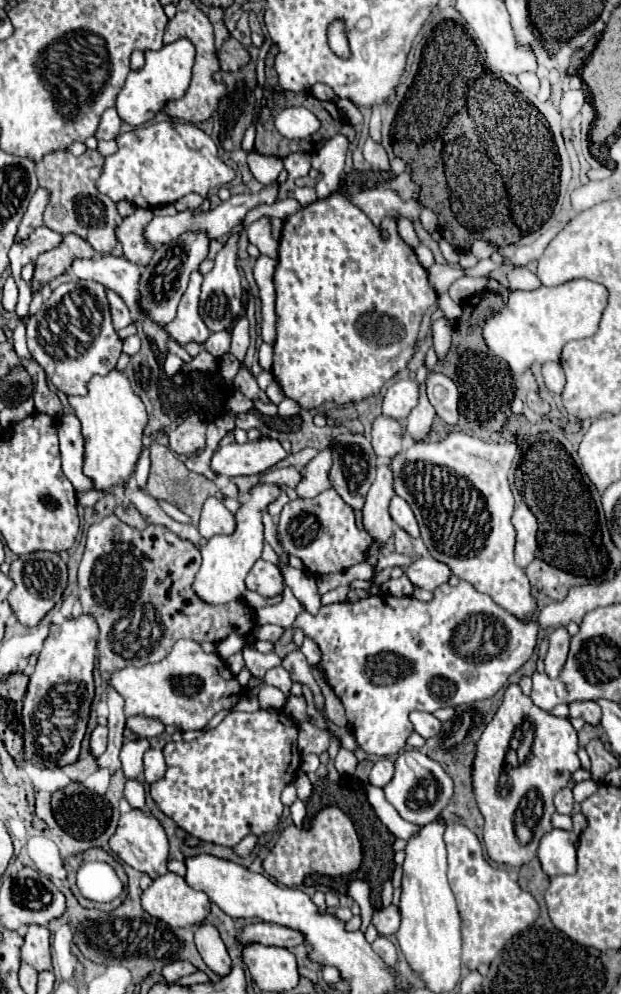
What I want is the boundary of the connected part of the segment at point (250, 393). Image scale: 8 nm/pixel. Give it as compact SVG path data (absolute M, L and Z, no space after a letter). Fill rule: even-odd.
M241 367L238 371L234 379L234 386L251 400L259 400L263 403L271 402L265 392L258 387L251 371L246 368Z

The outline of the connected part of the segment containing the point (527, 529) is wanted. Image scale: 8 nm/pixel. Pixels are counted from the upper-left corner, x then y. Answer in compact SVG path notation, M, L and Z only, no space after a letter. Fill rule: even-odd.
M522 502L514 516L512 516L514 528L516 528L516 564L520 568L526 568L536 554L538 542L536 542L536 518L534 514L528 510L528 506Z

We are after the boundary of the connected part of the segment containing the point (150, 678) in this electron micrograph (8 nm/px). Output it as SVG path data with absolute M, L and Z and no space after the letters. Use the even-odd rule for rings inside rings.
M178 640L170 654L154 664L126 666L110 676L110 686L124 698L126 716L148 716L162 724L178 724L184 732L204 728L214 714L240 700L242 686L226 662L216 654L206 654L194 640Z

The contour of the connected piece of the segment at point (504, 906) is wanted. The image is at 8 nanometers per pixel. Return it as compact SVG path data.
M444 820L444 824L450 886L458 900L458 910L462 918L462 964L468 970L476 970L480 964L502 960L504 944L514 934L524 932L540 918L540 906L536 898L530 892L522 890L504 868L496 868L486 862L480 840L470 828L452 820Z

